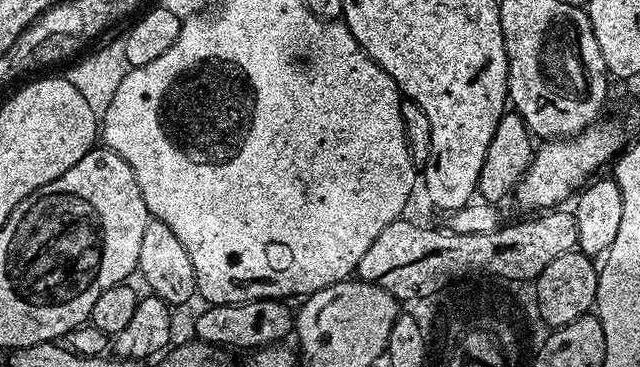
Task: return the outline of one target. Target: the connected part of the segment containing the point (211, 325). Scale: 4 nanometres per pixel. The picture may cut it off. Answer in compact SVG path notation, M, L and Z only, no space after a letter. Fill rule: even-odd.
M259 298L253 302L231 302L221 306L209 305L196 318L195 337L213 347L237 346L240 350L272 348L294 330L294 310L287 301L278 298Z

